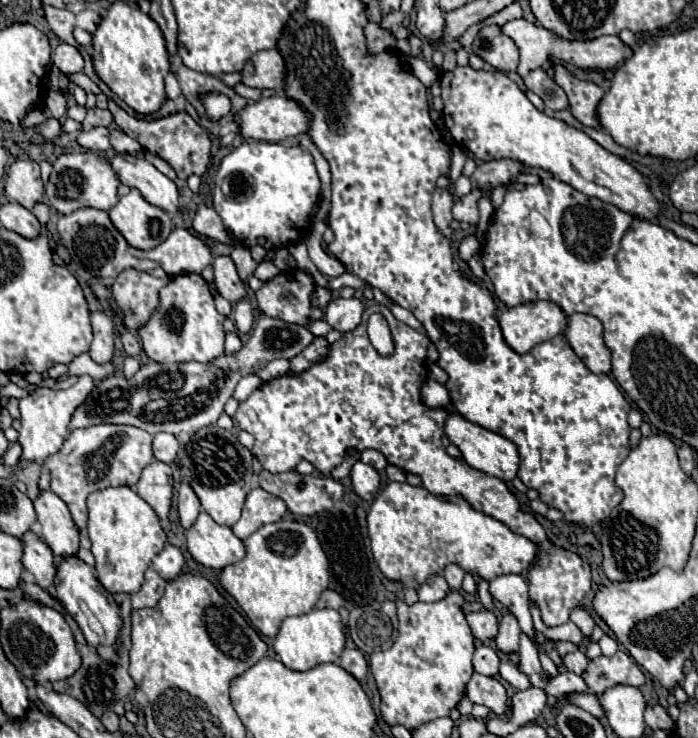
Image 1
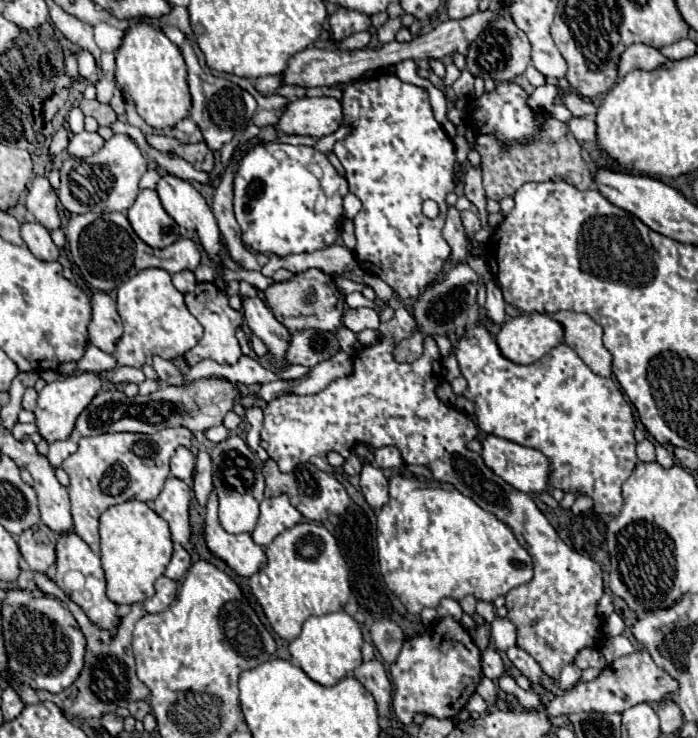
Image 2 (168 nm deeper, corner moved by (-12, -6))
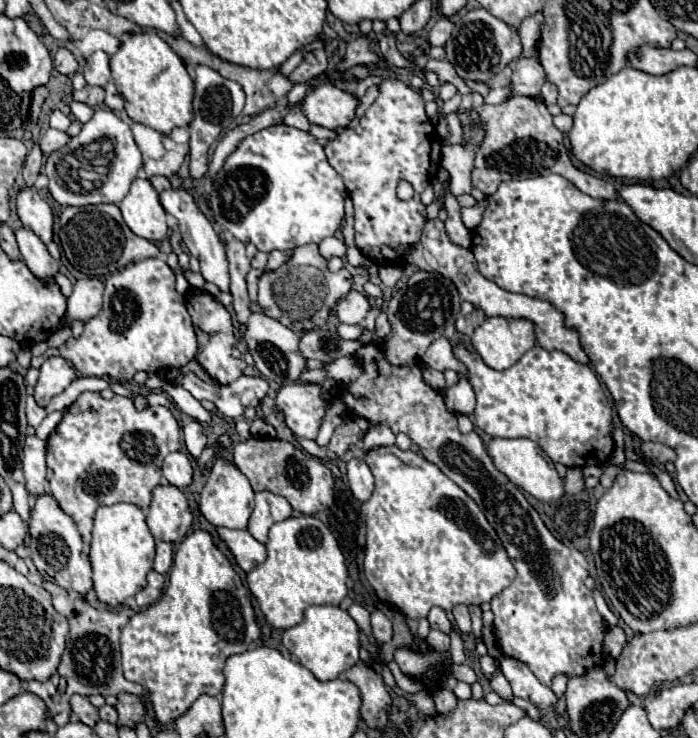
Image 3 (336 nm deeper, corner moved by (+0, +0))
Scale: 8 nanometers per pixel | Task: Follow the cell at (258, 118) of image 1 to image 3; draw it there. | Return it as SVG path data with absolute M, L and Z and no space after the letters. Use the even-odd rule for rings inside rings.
M324 82L322 86L310 90L304 98L302 110L312 124L324 128L346 128L356 116L356 106L360 100L350 92Z

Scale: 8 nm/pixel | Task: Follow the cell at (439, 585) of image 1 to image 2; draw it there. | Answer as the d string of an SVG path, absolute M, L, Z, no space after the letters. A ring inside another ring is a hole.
M442 598L442 602L440 602L440 606L438 606L438 614L440 616L454 616L456 620L460 620L462 618L462 608L460 608L460 604L456 602L456 600L452 600L452 598Z

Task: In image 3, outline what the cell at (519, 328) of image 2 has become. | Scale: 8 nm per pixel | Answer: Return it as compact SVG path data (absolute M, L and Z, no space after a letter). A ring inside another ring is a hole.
M486 318L470 338L484 364L494 370L506 370L536 344L534 324L528 320Z

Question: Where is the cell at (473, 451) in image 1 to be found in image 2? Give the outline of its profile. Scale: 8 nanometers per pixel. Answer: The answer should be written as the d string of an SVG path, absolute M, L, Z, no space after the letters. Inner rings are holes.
M486 436L482 440L482 458L484 458L484 464L496 476L500 476L504 482L508 482L512 488L516 488L520 492L538 494L548 488L550 466L548 466L548 458L540 450L526 448L526 446L520 446L516 442L510 442L510 440L504 440L498 436Z

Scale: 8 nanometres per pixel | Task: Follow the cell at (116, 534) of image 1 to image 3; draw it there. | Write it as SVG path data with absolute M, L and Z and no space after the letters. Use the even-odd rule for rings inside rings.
M112 504L96 510L92 530L92 580L98 600L110 608L118 608L126 598L134 596L146 584L146 574L154 564L154 538L146 526L146 516L134 504Z

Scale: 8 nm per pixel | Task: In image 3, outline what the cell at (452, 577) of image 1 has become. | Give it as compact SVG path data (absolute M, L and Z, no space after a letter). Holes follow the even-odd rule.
M458 604L454 610L452 610L452 614L454 614L454 624L456 624L456 628L462 632L462 634L472 634L472 628L470 628L470 614L468 614L468 608L466 606L462 606L462 604Z

